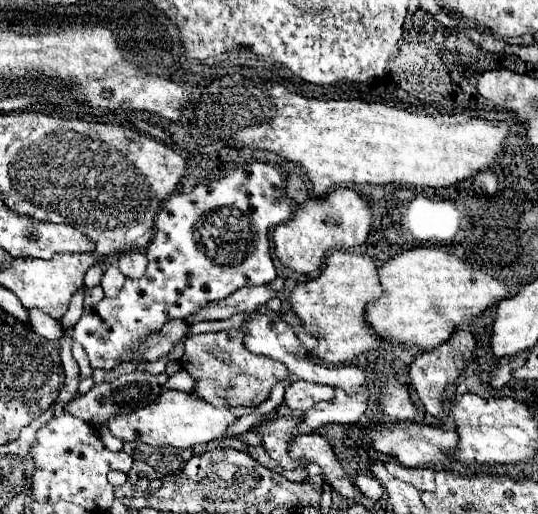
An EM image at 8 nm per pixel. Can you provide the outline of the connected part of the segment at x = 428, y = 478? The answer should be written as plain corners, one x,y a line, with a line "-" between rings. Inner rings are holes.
389,459
385,463
387,471
393,473
393,477
413,485
415,489
421,492
435,491
435,469
431,467
403,467
397,459

